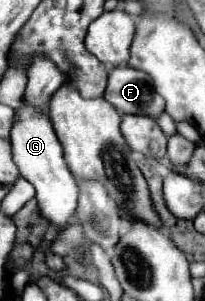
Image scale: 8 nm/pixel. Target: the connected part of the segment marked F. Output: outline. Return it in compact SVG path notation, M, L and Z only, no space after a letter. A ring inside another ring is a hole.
M130 66L114 68L108 76L108 86L104 98L120 112L120 114L138 114L158 118L166 102L158 92L154 92L152 78L146 72L136 72Z

